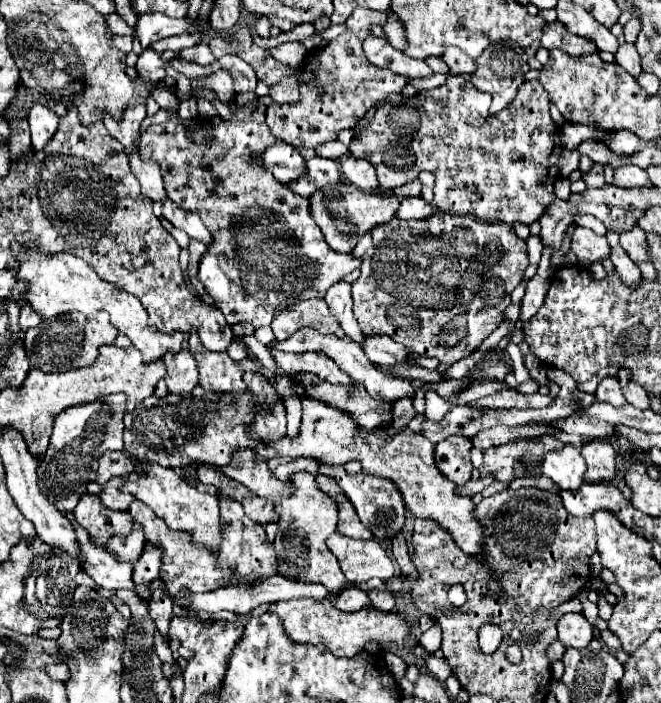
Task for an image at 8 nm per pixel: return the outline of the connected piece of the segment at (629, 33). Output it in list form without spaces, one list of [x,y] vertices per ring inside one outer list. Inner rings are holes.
[[[631,19],[623,29],[625,29],[625,33],[623,33],[625,41],[627,43],[635,43],[635,39],[637,39],[637,35],[641,31],[641,21],[639,19]]]

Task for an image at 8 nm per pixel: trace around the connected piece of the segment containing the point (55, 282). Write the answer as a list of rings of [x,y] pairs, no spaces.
[[[13,247],[13,253],[17,259],[25,263],[25,271],[21,273],[21,279],[29,281],[29,291],[25,299],[35,307],[35,311],[41,317],[57,317],[67,311],[79,311],[83,315],[95,315],[97,311],[107,311],[111,317],[111,323],[131,339],[137,351],[143,355],[143,363],[159,361],[165,353],[177,353],[181,349],[181,343],[185,339],[185,333],[173,331],[163,333],[155,327],[149,327],[147,313],[139,299],[135,295],[127,295],[127,291],[119,289],[115,283],[109,283],[101,279],[83,259],[71,255],[71,253],[59,253],[59,255],[43,255],[35,249],[27,247]]]

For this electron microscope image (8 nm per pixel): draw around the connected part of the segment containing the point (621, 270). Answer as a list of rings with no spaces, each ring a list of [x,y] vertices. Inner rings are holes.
[[[607,231],[607,241],[611,245],[611,261],[617,269],[619,279],[627,285],[627,287],[635,287],[641,283],[641,271],[639,267],[629,259],[629,255],[623,251],[623,247],[619,245],[619,235],[615,231]]]

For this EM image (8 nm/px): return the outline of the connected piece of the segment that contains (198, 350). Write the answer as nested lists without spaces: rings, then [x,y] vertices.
[[[195,331],[189,333],[189,351],[193,353],[199,369],[199,385],[211,393],[237,393],[241,395],[247,387],[243,383],[245,371],[257,371],[255,361],[235,363],[227,353],[211,353],[199,341]]]

